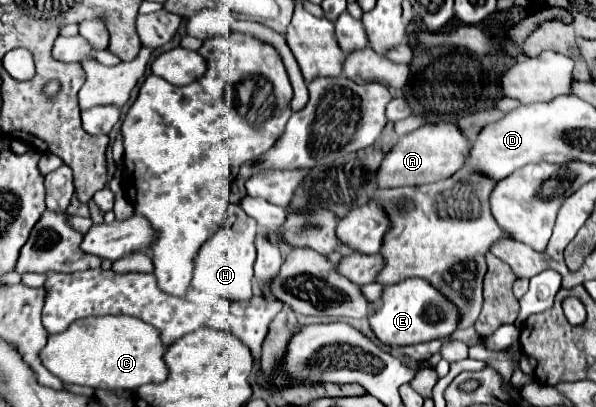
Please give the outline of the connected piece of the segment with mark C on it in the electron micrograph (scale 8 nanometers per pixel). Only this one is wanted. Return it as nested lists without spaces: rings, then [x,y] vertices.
[[[86,317],[74,321],[64,333],[50,335],[46,347],[40,353],[40,359],[46,365],[46,369],[50,369],[64,383],[118,391],[118,389],[138,389],[140,385],[146,383],[164,381],[168,377],[168,369],[164,367],[166,363],[162,359],[164,353],[166,349],[158,337],[158,331],[136,317]]]

